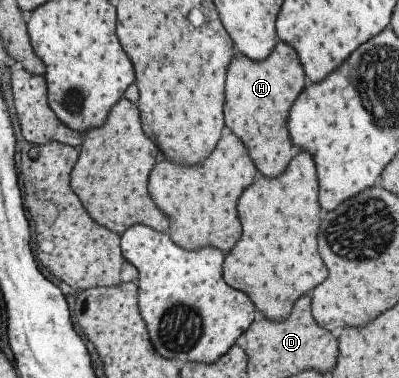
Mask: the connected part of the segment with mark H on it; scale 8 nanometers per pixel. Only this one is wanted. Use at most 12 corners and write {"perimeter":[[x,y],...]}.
{"perimeter":[[277,41],[227,68],[225,126],[267,178],[293,158],[285,120],[305,76]]}

